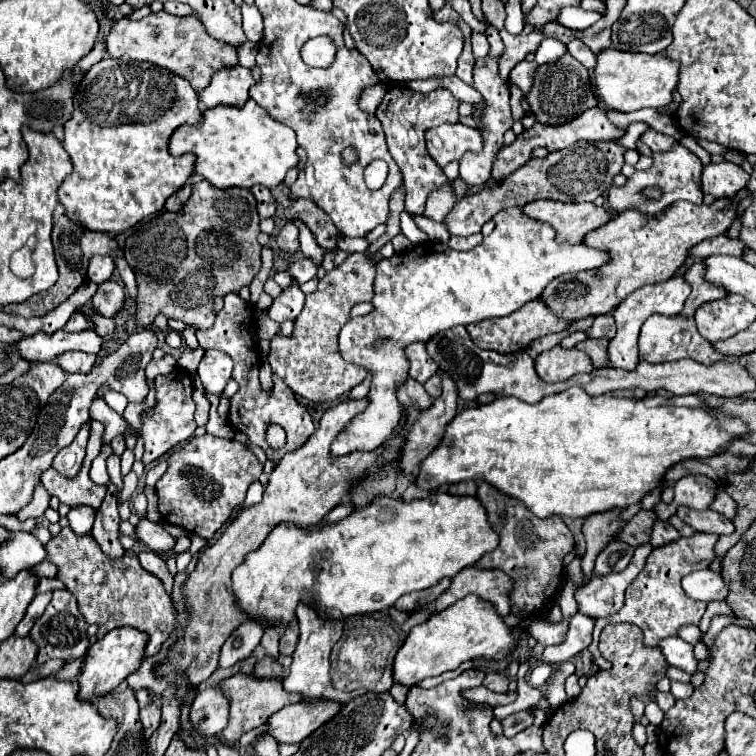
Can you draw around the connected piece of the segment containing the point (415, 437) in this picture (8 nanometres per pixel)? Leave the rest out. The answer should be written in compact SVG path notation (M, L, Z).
M442 374L442 386L442 396L436 398L430 410L424 410L408 428L406 446L402 446L402 462L398 462L404 476L414 472L418 464L434 450L434 446L438 446L446 424L456 416L456 384L446 374Z

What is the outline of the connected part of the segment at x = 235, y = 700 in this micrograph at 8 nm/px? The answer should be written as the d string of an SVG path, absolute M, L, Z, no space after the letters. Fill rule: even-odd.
M236 674L236 676L222 680L220 686L222 686L222 692L230 698L230 720L228 720L226 730L222 730L222 734L218 736L218 740L228 746L234 746L242 734L262 726L268 720L268 716L272 716L286 704L294 704L302 700L300 694L284 692L282 680L256 680L246 674Z

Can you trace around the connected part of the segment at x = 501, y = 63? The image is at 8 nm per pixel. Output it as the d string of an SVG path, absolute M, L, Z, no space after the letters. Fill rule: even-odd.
M530 22L524 24L524 30L520 34L506 34L502 32L502 42L504 42L504 52L502 56L496 58L498 62L498 68L500 68L500 74L504 80L508 80L508 74L510 70L526 58L528 52L534 52L538 48L538 44L542 42L542 38L546 36L542 28L536 28L536 26L530 26Z

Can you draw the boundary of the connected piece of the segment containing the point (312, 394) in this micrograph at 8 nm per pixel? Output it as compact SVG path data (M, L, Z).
M366 252L348 254L348 258L328 272L318 290L306 294L306 304L302 312L294 320L292 336L274 334L270 340L270 356L268 362L272 372L284 376L294 394L308 398L312 402L330 402L338 396L352 390L366 378L366 370L362 366L354 366L338 354L338 334L342 326L350 320L350 310L358 302L372 300L372 282L376 276L376 262Z

